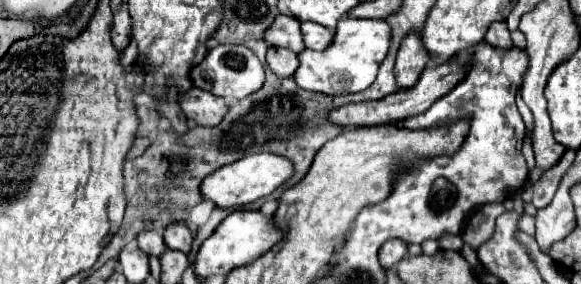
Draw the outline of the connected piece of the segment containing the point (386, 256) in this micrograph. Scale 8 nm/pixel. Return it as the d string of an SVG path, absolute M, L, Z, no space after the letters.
M387 240L379 250L379 262L385 268L393 268L407 252L407 244L403 240Z

